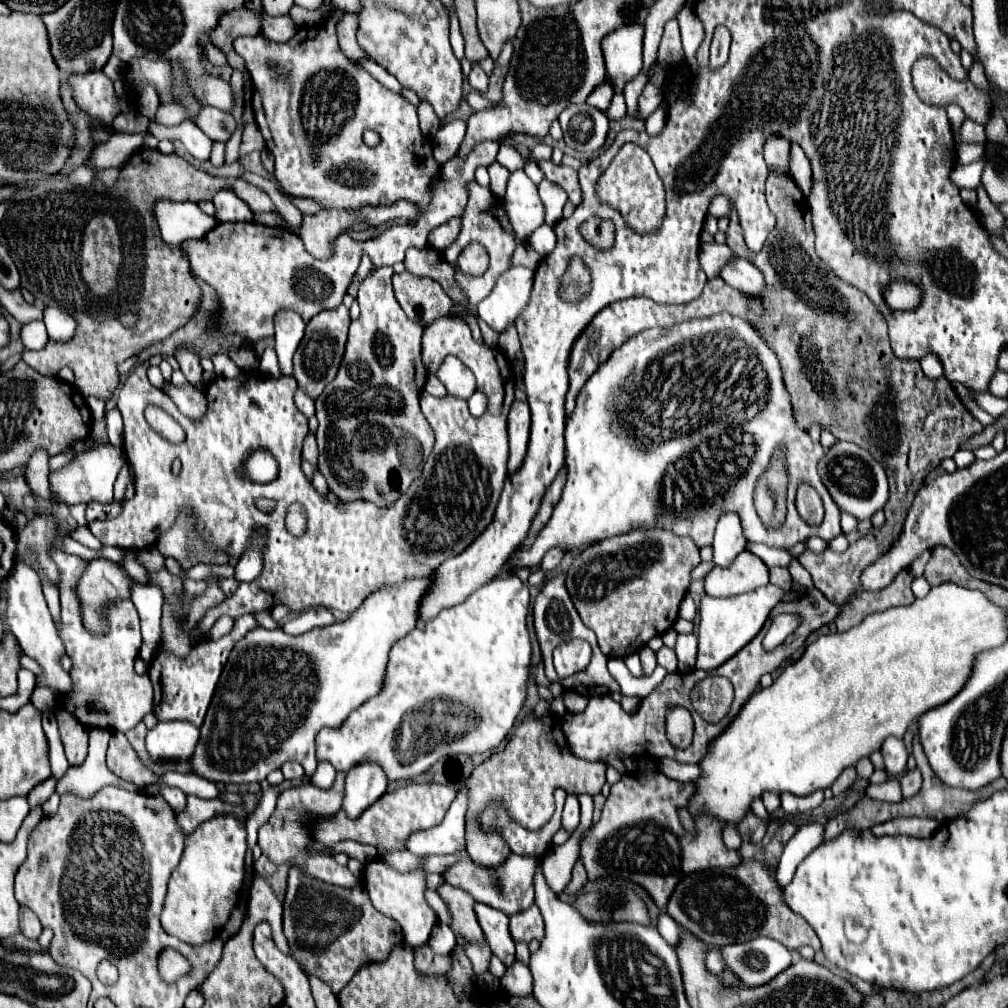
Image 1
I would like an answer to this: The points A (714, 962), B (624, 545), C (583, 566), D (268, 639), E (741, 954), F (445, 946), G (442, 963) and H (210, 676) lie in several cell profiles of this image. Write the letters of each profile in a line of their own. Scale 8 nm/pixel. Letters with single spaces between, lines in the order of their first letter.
A
B C
D
E
F
G
H

